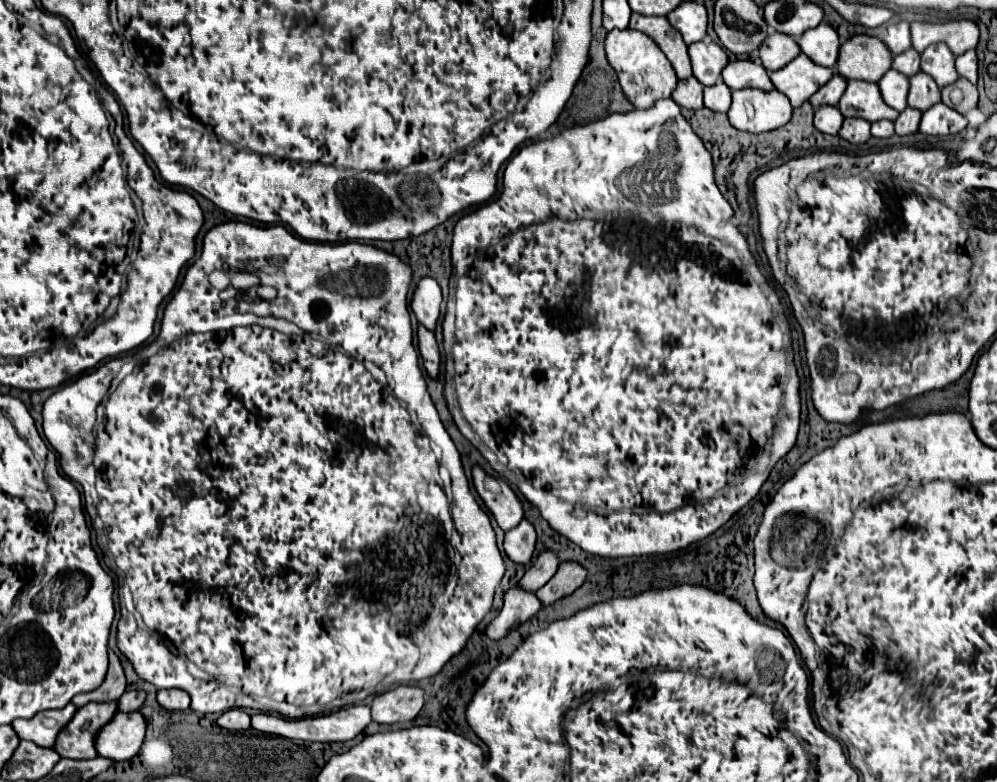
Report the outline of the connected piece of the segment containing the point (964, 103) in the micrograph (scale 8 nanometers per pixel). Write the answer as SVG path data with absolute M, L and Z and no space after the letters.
M958 78L954 84L942 88L942 102L960 114L966 114L976 108L978 90L966 78Z

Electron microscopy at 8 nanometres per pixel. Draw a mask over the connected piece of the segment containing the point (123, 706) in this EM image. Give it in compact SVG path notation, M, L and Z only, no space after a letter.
M124 692L118 698L118 712L134 712L144 704L146 692Z

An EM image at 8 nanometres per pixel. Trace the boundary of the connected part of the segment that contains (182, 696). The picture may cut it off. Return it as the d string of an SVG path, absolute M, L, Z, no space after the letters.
M158 690L156 700L166 710L186 710L190 706L190 696L184 690Z

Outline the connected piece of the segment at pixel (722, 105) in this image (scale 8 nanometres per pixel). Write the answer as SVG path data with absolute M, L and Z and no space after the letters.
M718 82L714 86L704 88L704 106L714 112L728 112L730 108L730 88L726 88L724 82Z

